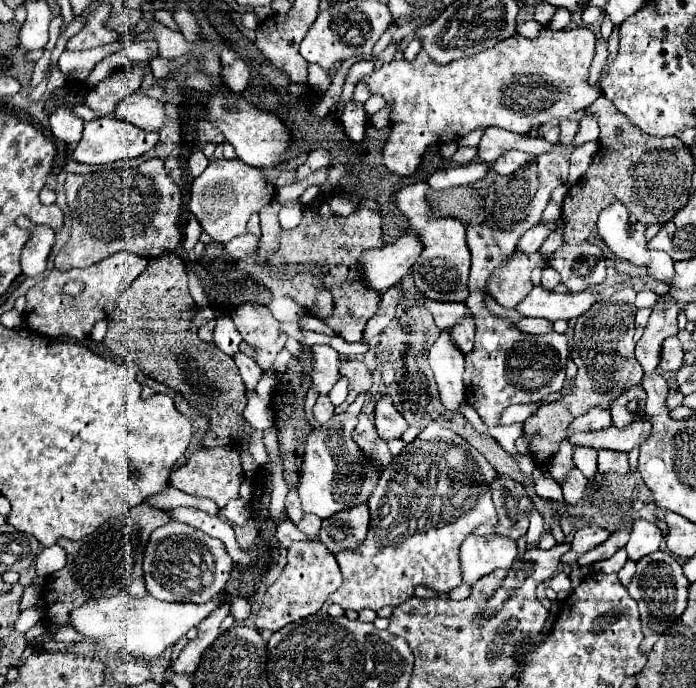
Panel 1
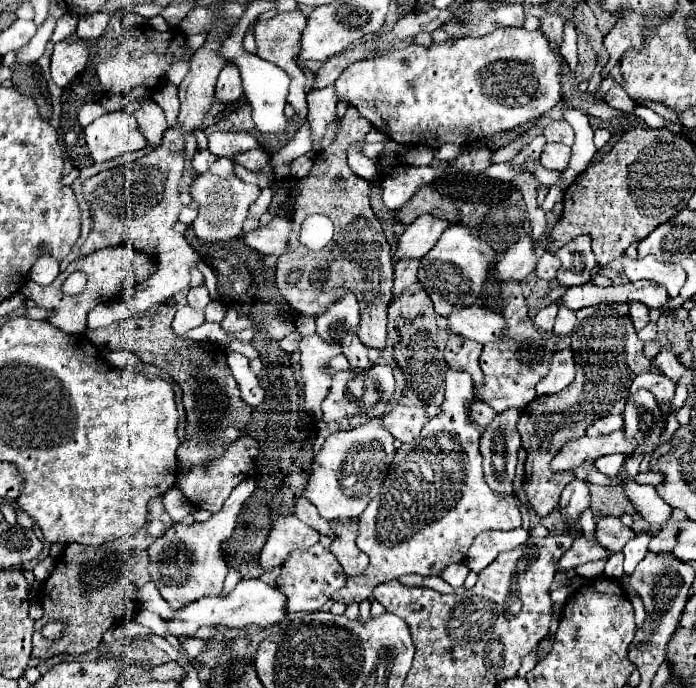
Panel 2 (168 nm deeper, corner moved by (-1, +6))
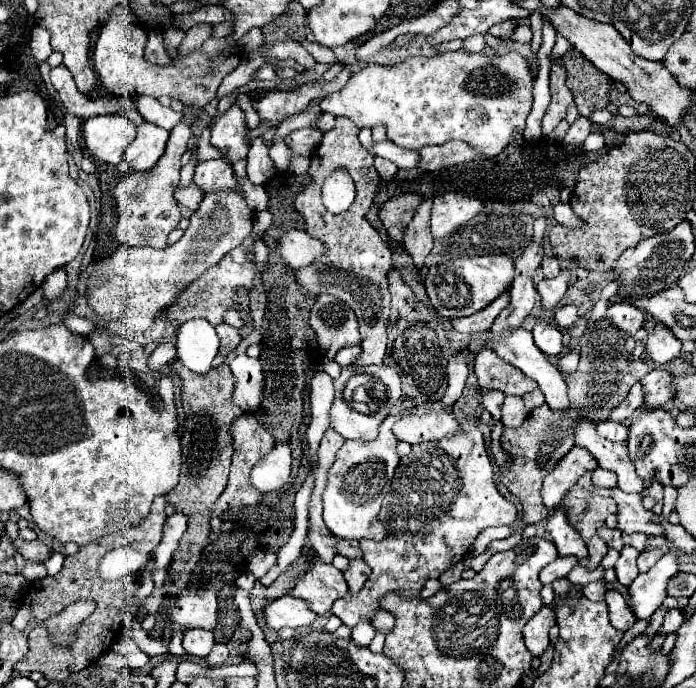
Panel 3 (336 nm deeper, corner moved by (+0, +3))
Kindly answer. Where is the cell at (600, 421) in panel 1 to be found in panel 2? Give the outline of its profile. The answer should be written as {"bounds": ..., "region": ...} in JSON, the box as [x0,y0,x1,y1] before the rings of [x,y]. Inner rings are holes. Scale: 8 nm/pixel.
{"bounds":[586,415,622,437],"region":[[[608,415],[608,417],[602,417],[600,421],[596,421],[592,427],[588,427],[586,435],[600,437],[600,435],[608,435],[616,429],[622,429],[622,415]]]}

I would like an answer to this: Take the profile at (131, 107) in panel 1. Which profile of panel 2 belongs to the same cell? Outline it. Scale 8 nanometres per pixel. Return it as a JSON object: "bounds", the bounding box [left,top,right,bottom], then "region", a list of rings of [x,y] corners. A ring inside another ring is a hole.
{"bounds":[134,99,166,147],"region":[[[144,99],[138,103],[134,117],[138,121],[140,131],[148,139],[148,145],[158,147],[162,143],[162,135],[166,131],[166,119],[164,119],[162,107],[152,99]]]}

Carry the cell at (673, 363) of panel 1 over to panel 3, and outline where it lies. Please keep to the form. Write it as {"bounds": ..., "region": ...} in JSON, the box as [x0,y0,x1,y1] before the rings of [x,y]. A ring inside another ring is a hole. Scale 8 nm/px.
{"bounds":[643,368,675,408],"region":[[[655,368],[643,380],[643,406],[645,408],[663,408],[675,392],[671,392],[671,374],[667,370]]]}

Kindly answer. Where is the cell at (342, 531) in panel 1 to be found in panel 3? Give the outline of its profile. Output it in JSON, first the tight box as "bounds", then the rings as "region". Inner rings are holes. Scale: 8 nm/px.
{"bounds":[343,560,371,596],"region":[[[351,560],[349,570],[345,570],[343,574],[345,574],[345,580],[349,584],[349,592],[355,596],[363,588],[363,584],[367,582],[367,578],[371,574],[371,568],[363,560]]]}

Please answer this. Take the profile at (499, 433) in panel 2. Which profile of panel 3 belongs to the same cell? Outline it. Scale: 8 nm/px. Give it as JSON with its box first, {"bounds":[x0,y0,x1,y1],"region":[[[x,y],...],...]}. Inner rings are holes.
{"bounds":[481,392,505,424],"region":[[[487,392],[487,396],[481,394],[481,402],[483,402],[485,410],[493,414],[493,422],[495,424],[501,422],[501,404],[503,404],[503,398],[505,396],[501,392]]]}

